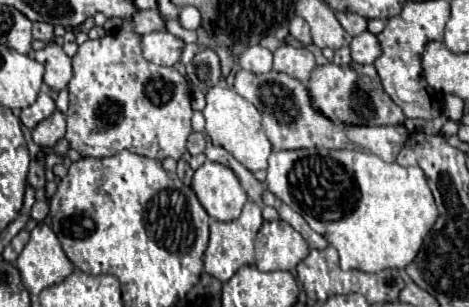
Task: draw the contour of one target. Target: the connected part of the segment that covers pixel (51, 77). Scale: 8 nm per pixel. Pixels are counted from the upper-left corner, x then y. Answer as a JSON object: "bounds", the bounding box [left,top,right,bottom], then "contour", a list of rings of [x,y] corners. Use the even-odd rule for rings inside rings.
{"bounds":[34,42,72,90],"contour":[[[56,42],[48,44],[42,50],[34,52],[34,58],[44,64],[46,74],[44,74],[44,84],[52,90],[62,90],[68,86],[70,78],[72,78],[72,64],[70,58],[64,54],[62,46],[58,46]]]}

